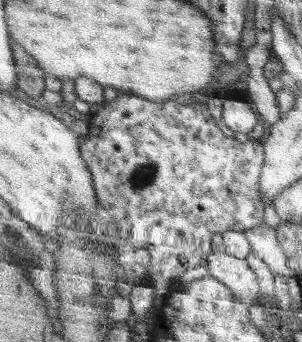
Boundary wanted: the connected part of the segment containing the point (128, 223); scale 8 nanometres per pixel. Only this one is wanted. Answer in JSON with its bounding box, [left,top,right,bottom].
[81,91,267,297]

